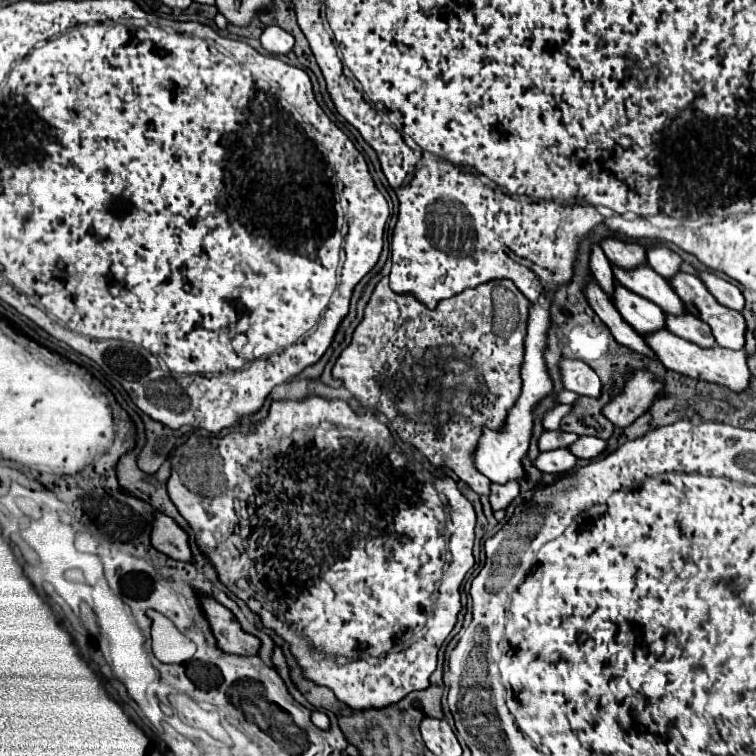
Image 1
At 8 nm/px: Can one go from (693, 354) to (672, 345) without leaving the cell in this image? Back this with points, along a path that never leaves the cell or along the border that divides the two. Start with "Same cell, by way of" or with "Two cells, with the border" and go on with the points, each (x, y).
Same cell, by way of (683, 349)

